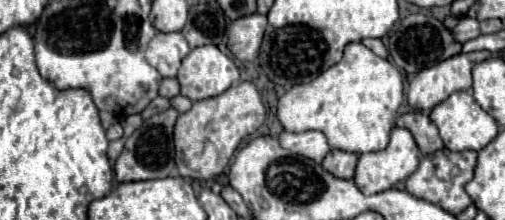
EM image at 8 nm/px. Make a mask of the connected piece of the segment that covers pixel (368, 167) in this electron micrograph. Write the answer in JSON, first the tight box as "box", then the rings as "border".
{"box":[354,127,420,195],"border":[[[394,127],[390,131],[390,143],[388,143],[386,149],[376,151],[376,153],[360,155],[358,167],[356,167],[356,175],[354,175],[354,183],[366,195],[374,195],[374,193],[386,191],[386,189],[394,187],[396,183],[404,181],[406,177],[410,177],[418,169],[418,161],[420,161],[418,157],[420,157],[420,149],[418,149],[414,137],[412,137],[412,133],[408,129]]]}

